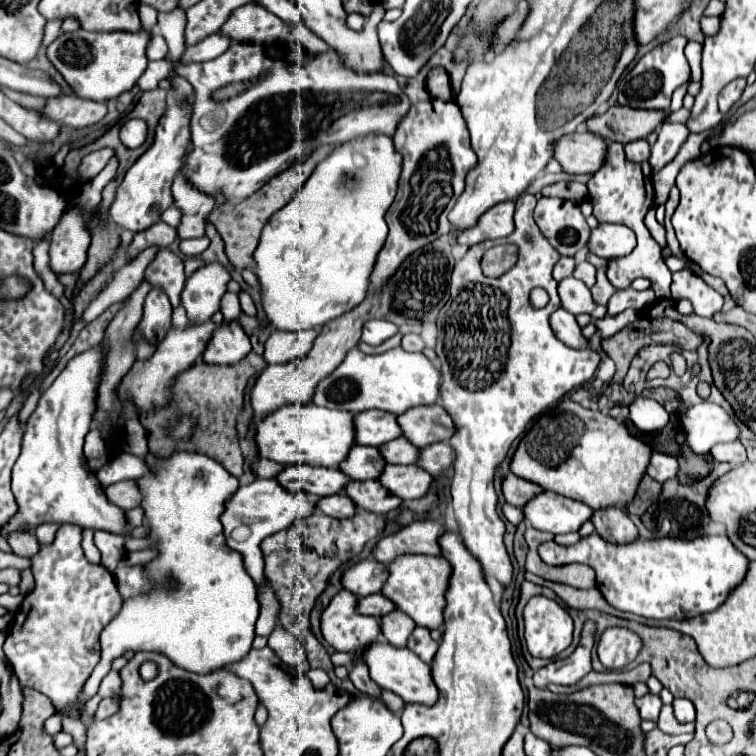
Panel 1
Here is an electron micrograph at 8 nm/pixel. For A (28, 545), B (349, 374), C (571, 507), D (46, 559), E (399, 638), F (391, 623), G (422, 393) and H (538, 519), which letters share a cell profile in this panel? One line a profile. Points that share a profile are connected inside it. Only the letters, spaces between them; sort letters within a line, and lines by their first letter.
A
B G
C H
D
E F

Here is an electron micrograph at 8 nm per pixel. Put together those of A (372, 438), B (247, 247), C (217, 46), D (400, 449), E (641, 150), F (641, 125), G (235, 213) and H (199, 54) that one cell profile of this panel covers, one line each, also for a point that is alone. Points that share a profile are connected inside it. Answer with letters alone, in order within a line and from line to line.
A
B G
C H
D
E
F

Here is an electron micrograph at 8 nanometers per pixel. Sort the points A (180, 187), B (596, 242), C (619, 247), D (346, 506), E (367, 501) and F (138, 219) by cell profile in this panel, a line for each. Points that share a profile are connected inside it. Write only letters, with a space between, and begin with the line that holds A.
A
B C
D
E
F

